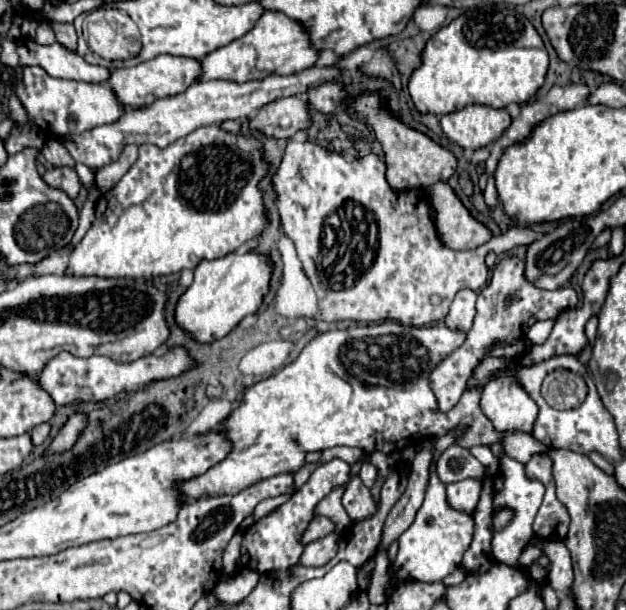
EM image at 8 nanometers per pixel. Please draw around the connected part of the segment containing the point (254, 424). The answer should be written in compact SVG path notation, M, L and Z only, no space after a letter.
M382 322L370 326L352 326L346 330L328 330L310 340L300 356L286 364L280 372L264 378L242 390L242 402L218 424L218 430L230 440L232 450L224 460L216 466L208 468L204 474L190 478L188 482L176 482L180 496L186 502L194 502L198 498L220 496L220 494L238 494L240 490L276 476L276 474L296 474L304 466L304 454L326 450L332 446L358 446L366 454L374 450L390 454L390 450L402 450L412 444L418 444L426 438L440 438L450 430L462 428L456 444L464 448L472 446L492 446L496 442L502 444L504 454L526 464L532 454L546 452L548 448L532 438L528 432L500 432L492 426L492 422L480 410L480 388L466 390L462 394L460 404L456 404L448 412L438 412L438 402L434 392L430 392L428 374L448 358L452 350L456 350L464 342L466 334L460 330L450 330L444 324L434 326L404 326L398 322Z

